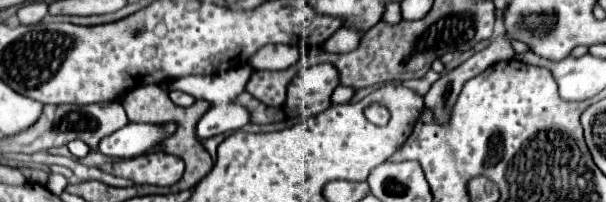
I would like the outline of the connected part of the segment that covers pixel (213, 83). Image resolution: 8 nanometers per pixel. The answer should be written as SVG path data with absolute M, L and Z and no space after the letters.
M250 64L242 66L242 68L232 68L224 74L214 74L214 76L186 76L186 78L178 78L174 82L168 82L168 84L162 84L162 88L166 90L182 90L182 92L188 92L192 94L194 98L202 98L202 100L208 100L212 102L212 108L202 116L202 120L198 122L198 128L196 128L196 134L200 140L204 138L212 138L220 132L234 132L238 128L242 128L244 124L250 122L250 116L246 112L246 108L238 106L234 102L234 98L244 92L250 76L254 74L254 68Z

